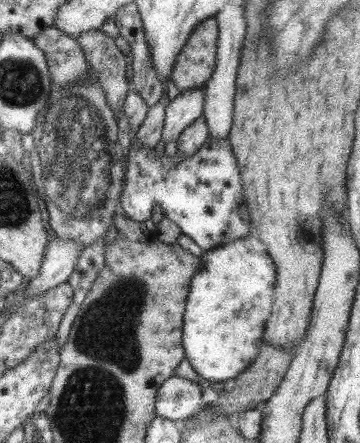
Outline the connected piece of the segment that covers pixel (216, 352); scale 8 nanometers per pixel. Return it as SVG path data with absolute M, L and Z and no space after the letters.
M251 234L203 254L204 268L192 276L188 312L184 312L184 352L198 378L229 384L259 354L258 342L272 306L274 264L263 242Z

